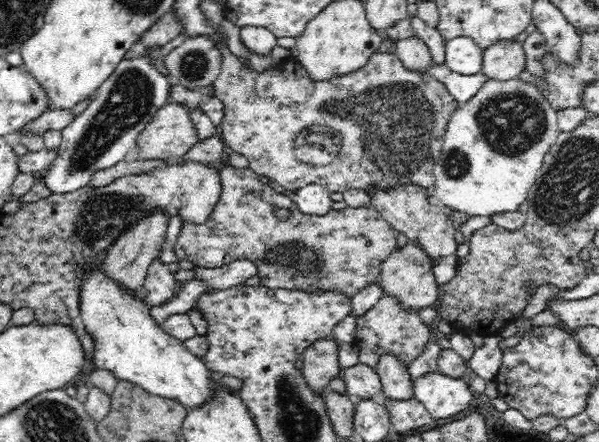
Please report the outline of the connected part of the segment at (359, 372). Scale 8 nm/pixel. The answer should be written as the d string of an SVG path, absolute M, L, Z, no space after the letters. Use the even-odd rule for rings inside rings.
M355 364L344 369L343 381L350 396L370 399L383 391L377 370L366 364Z

